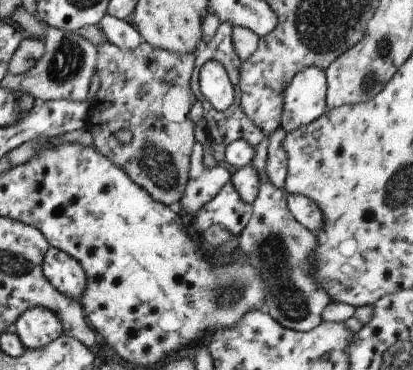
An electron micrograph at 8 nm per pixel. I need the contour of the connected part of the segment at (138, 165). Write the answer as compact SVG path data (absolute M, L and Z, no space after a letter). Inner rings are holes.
M108 41L96 45L100 87L91 102L91 117L88 121L88 129L92 133L96 151L108 157L116 167L123 169L138 187L142 187L152 196L152 199L173 208L178 206L182 195L185 195L190 171L190 155L196 144L195 124L192 123L189 113L192 104L197 101L190 85L197 52L170 53L164 49L156 49L146 41L143 41L140 47L133 49L120 49ZM120 129L132 133L129 143L122 143L117 139L115 134Z

